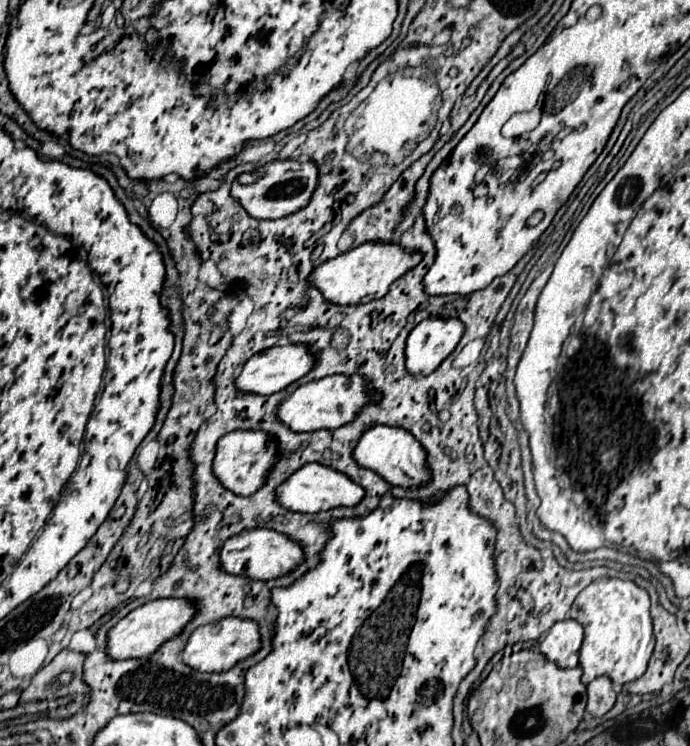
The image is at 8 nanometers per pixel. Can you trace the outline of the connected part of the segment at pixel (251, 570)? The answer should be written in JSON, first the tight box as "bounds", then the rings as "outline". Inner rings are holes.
{"bounds":[220,529,304,581],"outline":[[[248,529],[224,543],[220,549],[220,563],[232,575],[244,575],[258,581],[270,581],[294,571],[304,561],[304,549],[298,541],[272,529]]]}

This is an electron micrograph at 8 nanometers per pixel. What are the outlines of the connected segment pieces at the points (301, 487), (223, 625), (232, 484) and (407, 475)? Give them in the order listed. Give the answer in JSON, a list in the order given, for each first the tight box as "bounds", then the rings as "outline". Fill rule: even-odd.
[{"bounds":[276,463,366,513],"outline":[[[308,463],[300,471],[296,471],[296,475],[292,475],[288,481],[284,481],[276,489],[276,495],[280,505],[286,509],[292,509],[298,513],[320,513],[334,507],[356,507],[362,503],[366,493],[358,483],[348,479],[344,473],[320,463]]]},{"bounds":[182,617,262,673],"outline":[[[228,617],[228,619],[220,619],[216,623],[198,627],[190,635],[188,645],[186,645],[184,653],[182,653],[182,659],[184,659],[186,665],[190,665],[196,671],[222,673],[222,671],[232,669],[240,661],[248,659],[256,651],[260,651],[260,647],[262,647],[262,641],[260,641],[260,631],[258,631],[258,623],[256,621]]]},{"bounds":[214,431,278,495],"outline":[[[232,431],[220,439],[216,445],[216,457],[214,457],[214,475],[220,479],[220,483],[230,489],[236,495],[252,495],[258,489],[266,485],[266,479],[272,471],[272,467],[278,463],[278,441],[270,439],[264,431]]]},{"bounds":[354,425,432,489],"outline":[[[378,425],[378,427],[364,431],[364,435],[360,437],[360,443],[354,449],[354,459],[362,467],[368,467],[368,469],[376,471],[378,475],[382,475],[384,481],[390,483],[392,487],[418,489],[418,487],[424,487],[432,481],[432,471],[428,467],[426,449],[420,445],[418,439],[414,439],[412,433],[408,433],[400,427]]]}]

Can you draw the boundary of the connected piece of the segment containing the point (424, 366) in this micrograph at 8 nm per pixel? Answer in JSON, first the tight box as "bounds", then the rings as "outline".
{"bounds":[406,317,464,375],"outline":[[[428,317],[418,323],[406,341],[406,369],[412,375],[430,375],[456,349],[464,335],[460,319]]]}

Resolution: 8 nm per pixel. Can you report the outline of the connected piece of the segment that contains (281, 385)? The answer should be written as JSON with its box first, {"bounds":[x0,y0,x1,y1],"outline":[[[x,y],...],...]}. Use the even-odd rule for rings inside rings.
{"bounds":[236,343,318,395],"outline":[[[286,343],[276,345],[268,351],[256,353],[248,363],[242,367],[240,375],[236,377],[236,387],[246,393],[258,393],[258,395],[272,395],[276,391],[286,389],[290,383],[302,379],[308,371],[314,369],[318,357],[312,353],[312,349],[304,343]]]}

